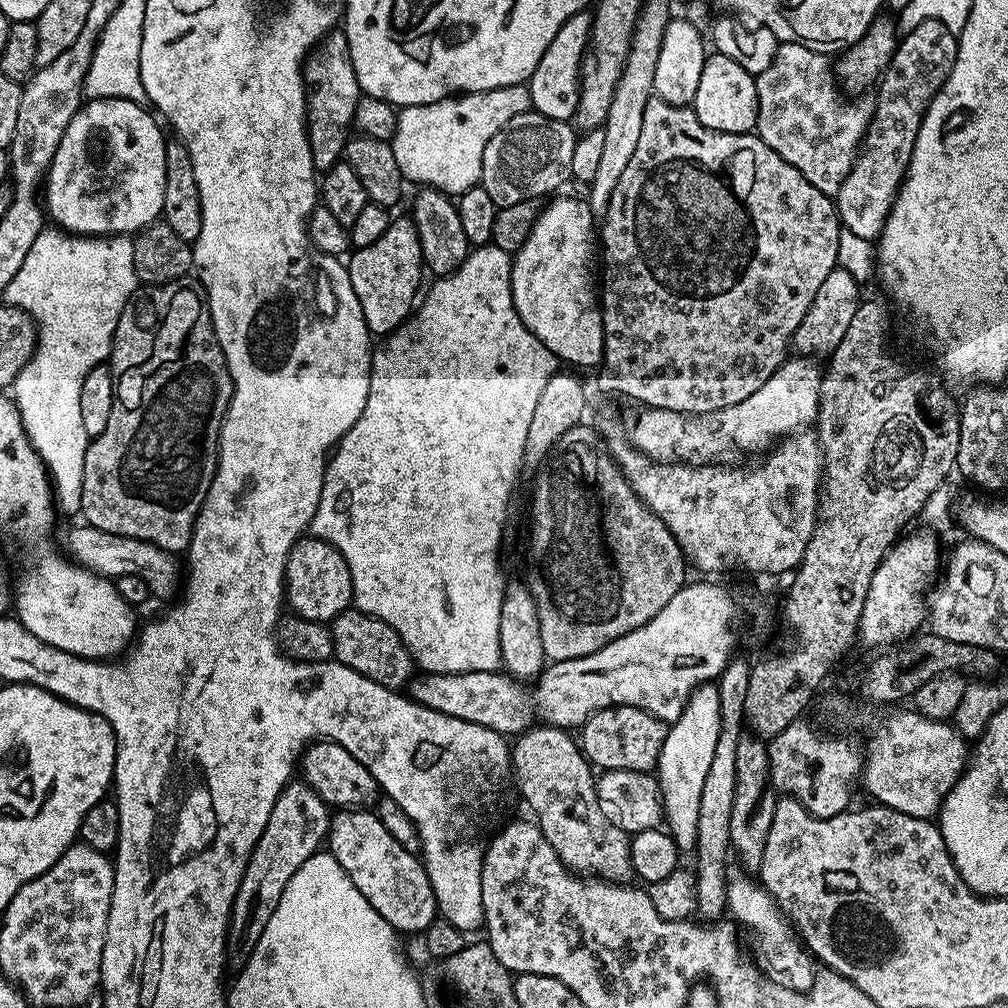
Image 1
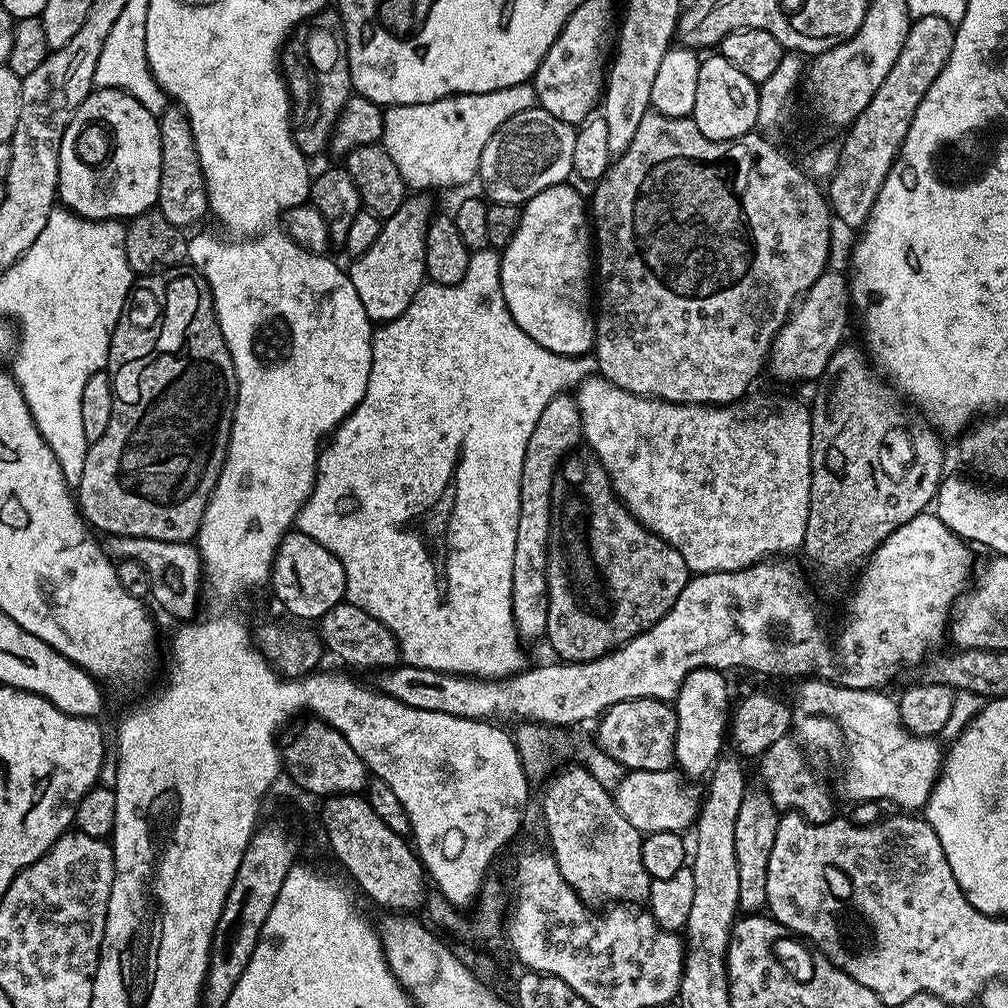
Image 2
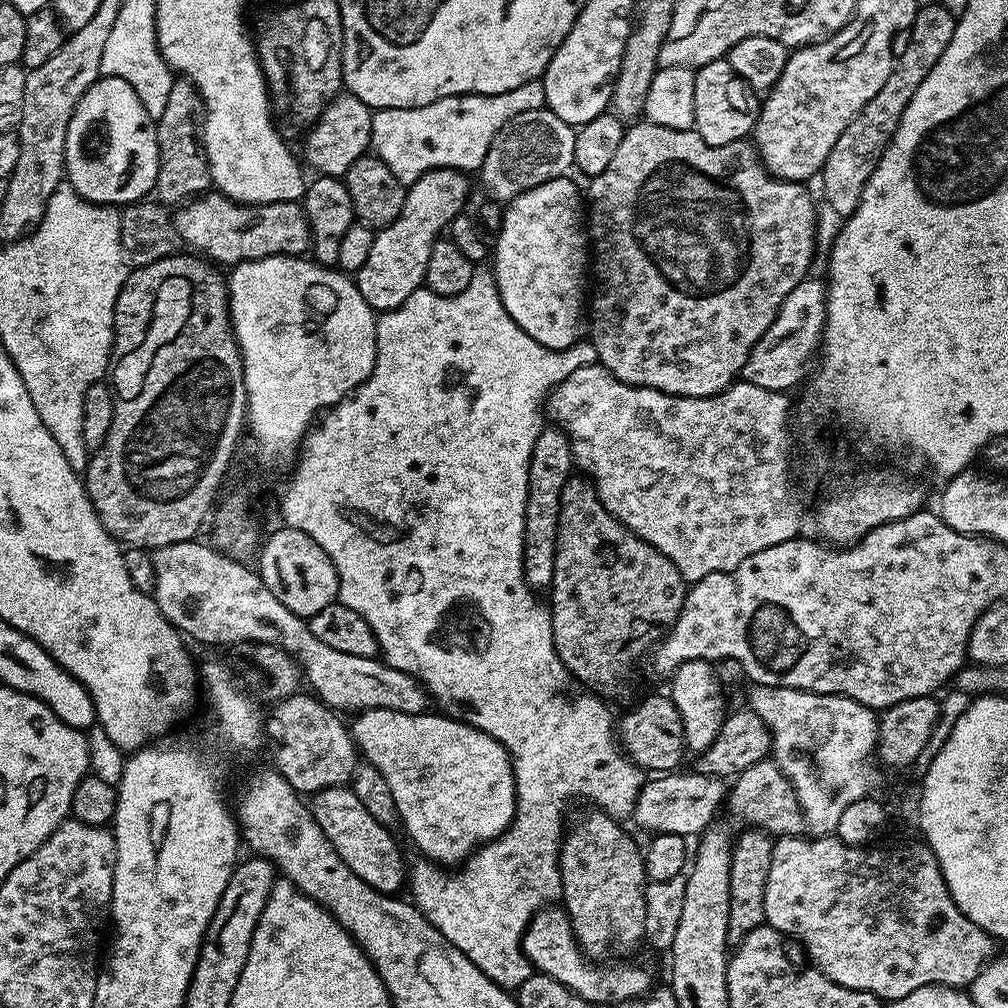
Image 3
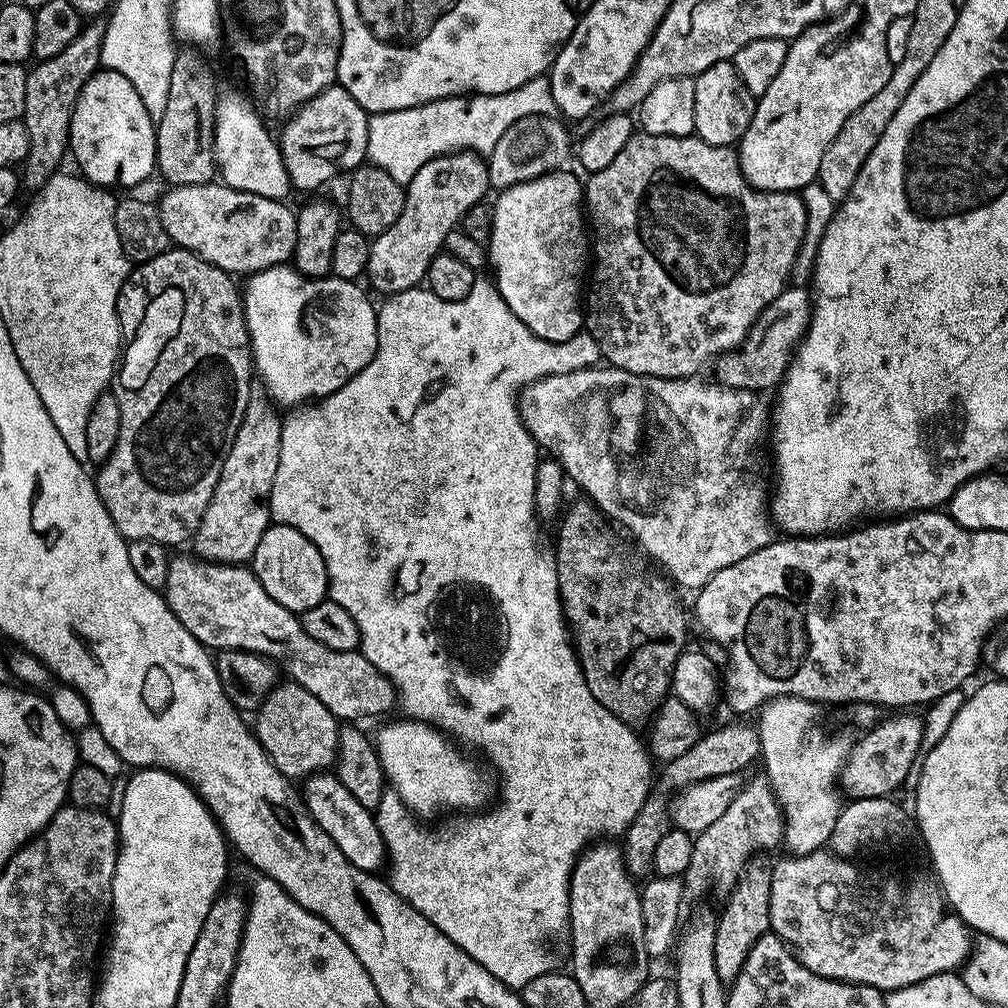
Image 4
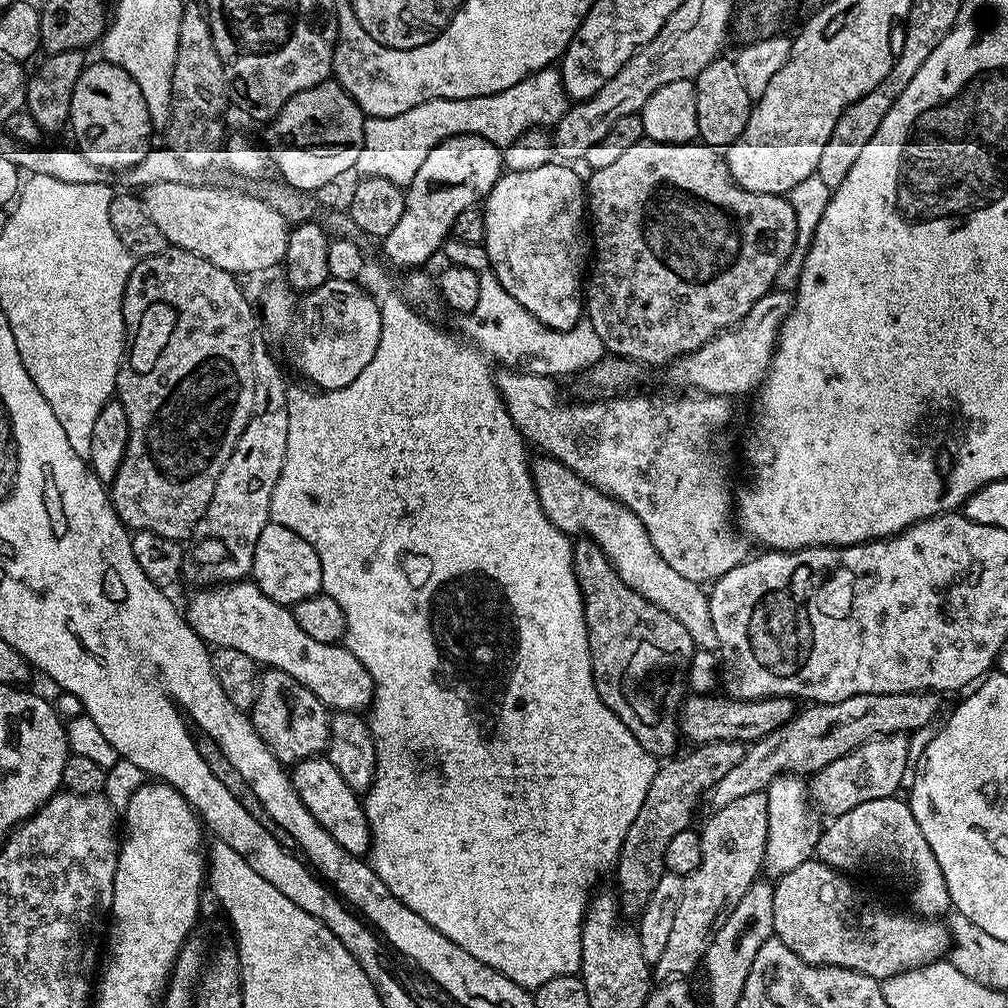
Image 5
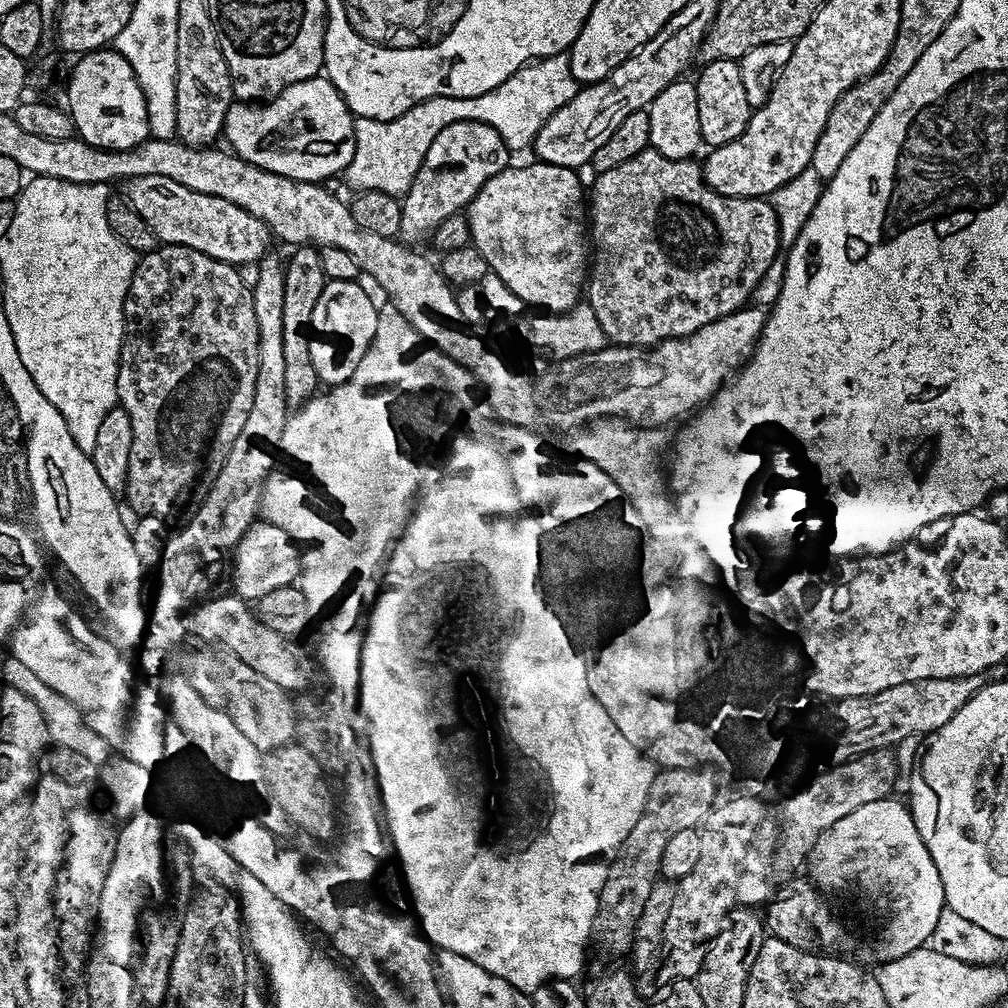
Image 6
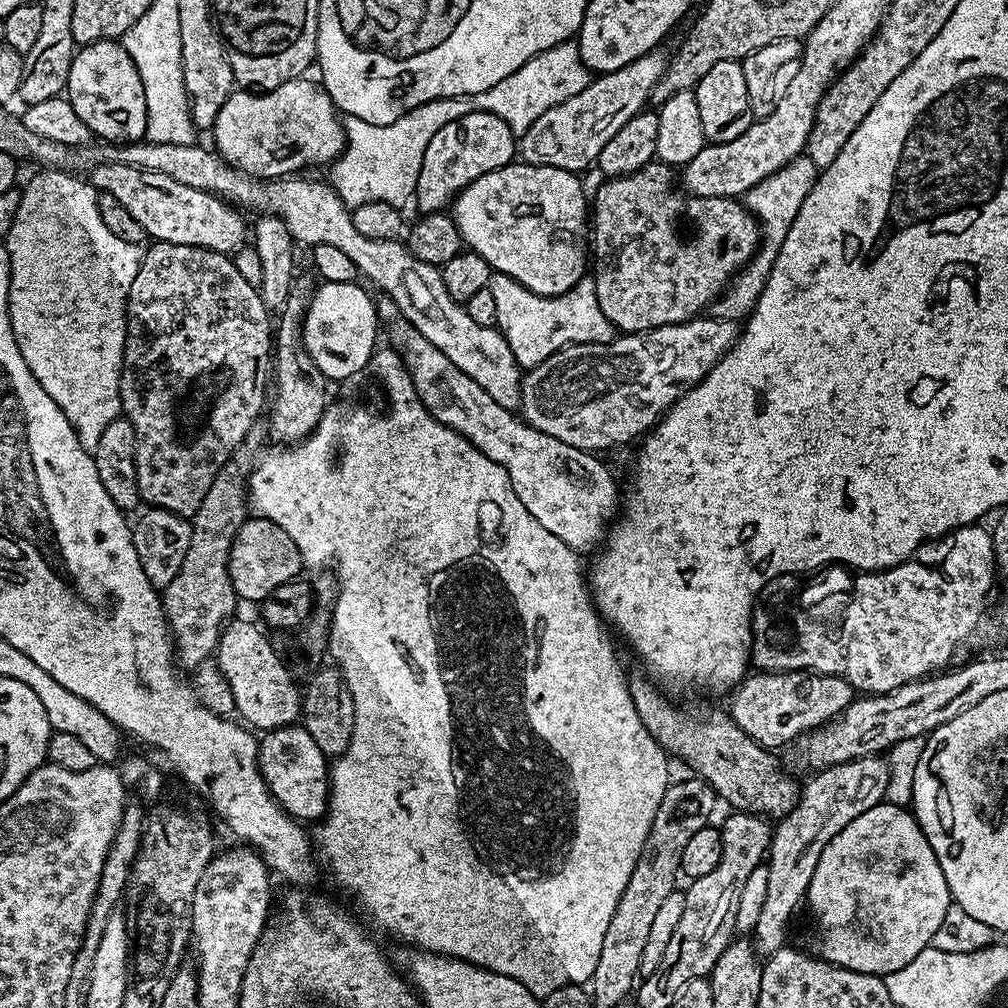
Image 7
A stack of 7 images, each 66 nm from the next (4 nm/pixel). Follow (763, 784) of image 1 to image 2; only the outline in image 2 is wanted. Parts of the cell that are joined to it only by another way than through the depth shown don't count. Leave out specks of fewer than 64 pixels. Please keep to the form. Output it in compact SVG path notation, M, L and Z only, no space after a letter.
M752 786L744 793L742 807L734 825L734 858L738 858L738 902L740 912L756 914L767 905L766 870L770 866L770 850L778 830L780 816L772 805L772 798L763 787Z

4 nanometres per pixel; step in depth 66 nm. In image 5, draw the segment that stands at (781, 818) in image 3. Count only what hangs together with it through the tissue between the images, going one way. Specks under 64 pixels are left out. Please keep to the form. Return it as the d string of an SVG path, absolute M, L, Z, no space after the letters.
M764 792L746 794L746 798L738 798L711 814L704 828L699 829L702 862L698 870L684 877L684 893L674 913L674 927L670 929L662 958L654 965L655 979L660 982L691 977L691 972L701 967L712 933L726 922L730 910L738 906L738 898L750 890L762 872L768 833L767 795Z

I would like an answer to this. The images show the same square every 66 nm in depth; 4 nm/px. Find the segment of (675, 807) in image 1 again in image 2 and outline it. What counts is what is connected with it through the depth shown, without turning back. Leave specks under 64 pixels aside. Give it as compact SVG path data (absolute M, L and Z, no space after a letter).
M699 668L683 679L676 693L674 707L678 718L678 734L675 735L675 765L690 778L703 777L720 758L726 742L730 710L728 706L727 676L721 669Z

